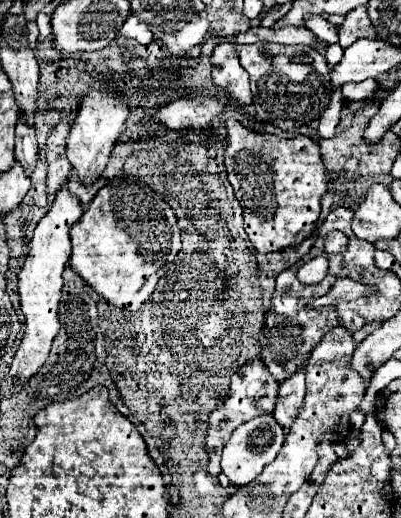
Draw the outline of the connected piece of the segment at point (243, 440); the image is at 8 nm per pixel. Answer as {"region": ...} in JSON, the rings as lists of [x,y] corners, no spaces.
{"region":[[[261,415],[259,419],[251,419],[251,423],[239,425],[233,431],[227,445],[223,447],[223,457],[221,457],[221,469],[229,477],[229,483],[235,489],[253,483],[257,475],[263,471],[263,467],[275,459],[275,455],[283,445],[283,439],[285,431],[279,427],[279,423],[275,423],[275,417],[271,415]]]}

